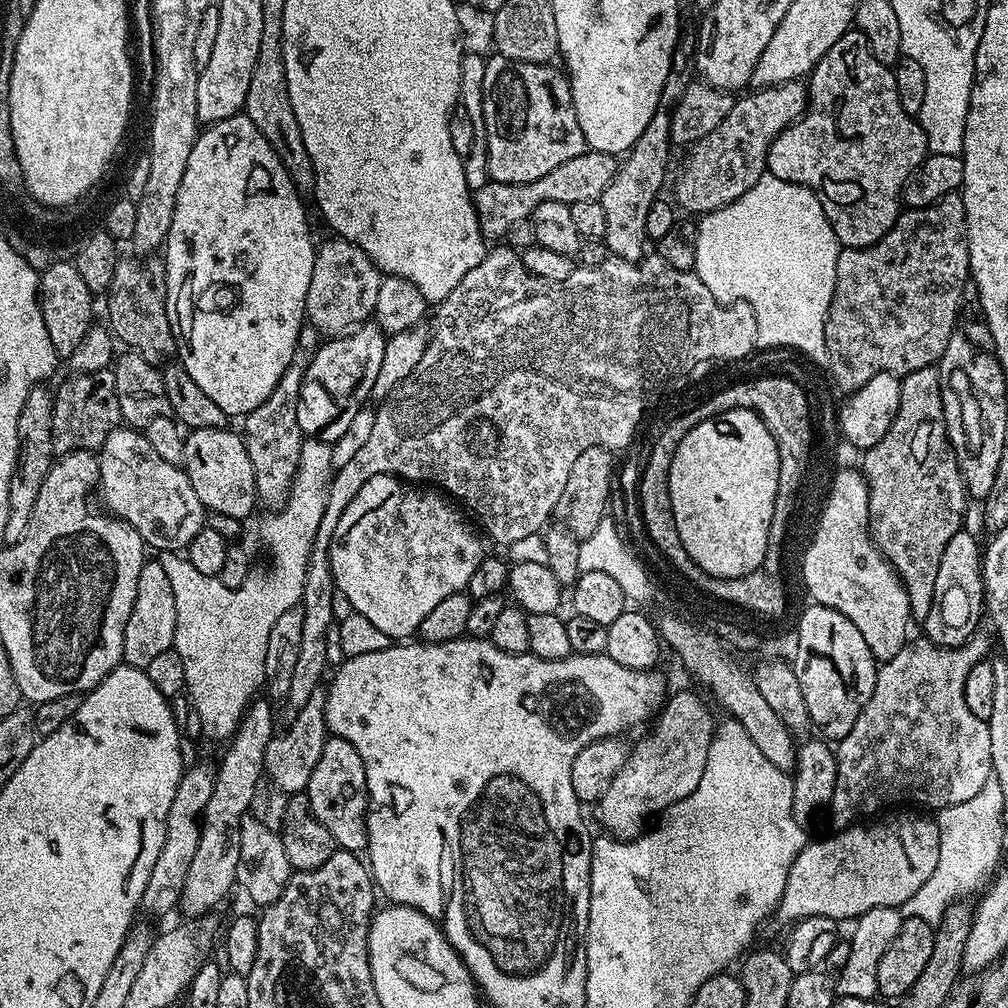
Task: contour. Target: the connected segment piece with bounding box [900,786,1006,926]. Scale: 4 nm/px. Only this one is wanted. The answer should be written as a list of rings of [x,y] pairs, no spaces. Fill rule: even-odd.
[[[989,786],[978,790],[974,798],[935,813],[934,819],[941,838],[937,868],[928,881],[900,907],[903,918],[920,918],[930,925],[937,925],[953,902],[963,901],[971,892],[981,888],[1001,867],[1000,851],[1004,848],[1004,816],[1002,790]]]

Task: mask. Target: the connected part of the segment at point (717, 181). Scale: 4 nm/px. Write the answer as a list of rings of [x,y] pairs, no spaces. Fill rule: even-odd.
[[[787,80],[784,84],[771,84],[768,88],[756,88],[749,96],[744,96],[740,101],[733,103],[728,110],[728,116],[710,130],[695,144],[687,149],[684,161],[676,172],[676,185],[672,192],[676,195],[675,203],[685,208],[688,212],[703,214],[711,212],[712,209],[736,200],[744,192],[744,189],[756,183],[766,168],[766,157],[768,147],[772,145],[774,137],[788,127],[788,125],[799,120],[806,110],[806,88],[803,83],[795,80]]]

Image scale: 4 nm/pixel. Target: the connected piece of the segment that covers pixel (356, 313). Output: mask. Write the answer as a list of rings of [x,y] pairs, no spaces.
[[[331,238],[317,247],[314,274],[310,274],[310,290],[306,294],[306,320],[324,338],[343,336],[365,323],[375,313],[381,269],[354,242]]]

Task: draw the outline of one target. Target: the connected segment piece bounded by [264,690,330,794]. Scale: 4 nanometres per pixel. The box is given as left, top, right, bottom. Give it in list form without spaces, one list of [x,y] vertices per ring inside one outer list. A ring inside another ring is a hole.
[[[317,690],[291,717],[292,725],[283,732],[273,735],[270,746],[266,746],[264,755],[264,770],[267,779],[276,788],[281,788],[285,794],[305,791],[310,782],[310,774],[314,774],[314,766],[318,758],[322,758],[322,746],[330,735],[328,723],[324,717],[325,693]]]

